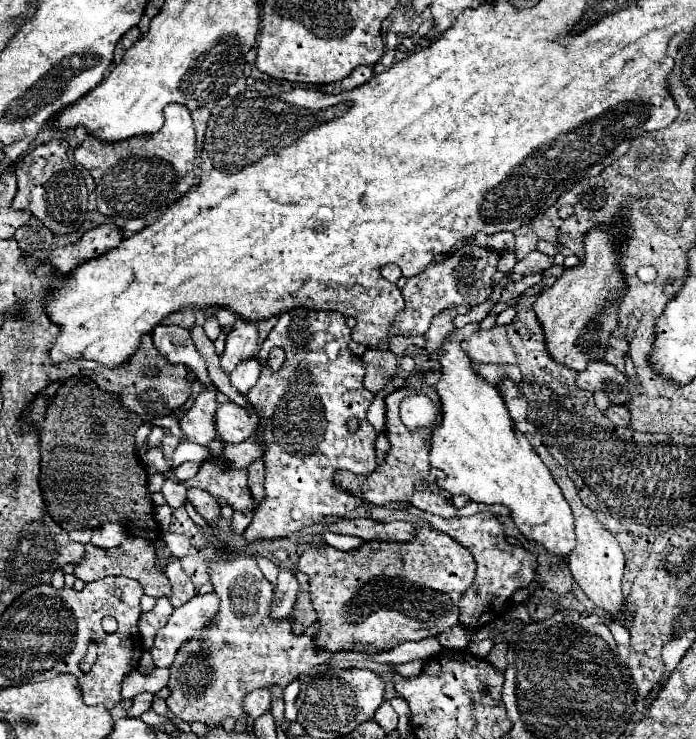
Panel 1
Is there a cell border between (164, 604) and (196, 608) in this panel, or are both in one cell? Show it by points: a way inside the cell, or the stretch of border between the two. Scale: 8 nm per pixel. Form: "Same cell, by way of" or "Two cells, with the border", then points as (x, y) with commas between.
Two cells, with the border (148, 654), (151, 650), (151, 647), (153, 646), (156, 632), (161, 627), (164, 627), (167, 624), (169, 617), (173, 614), (174, 608)

